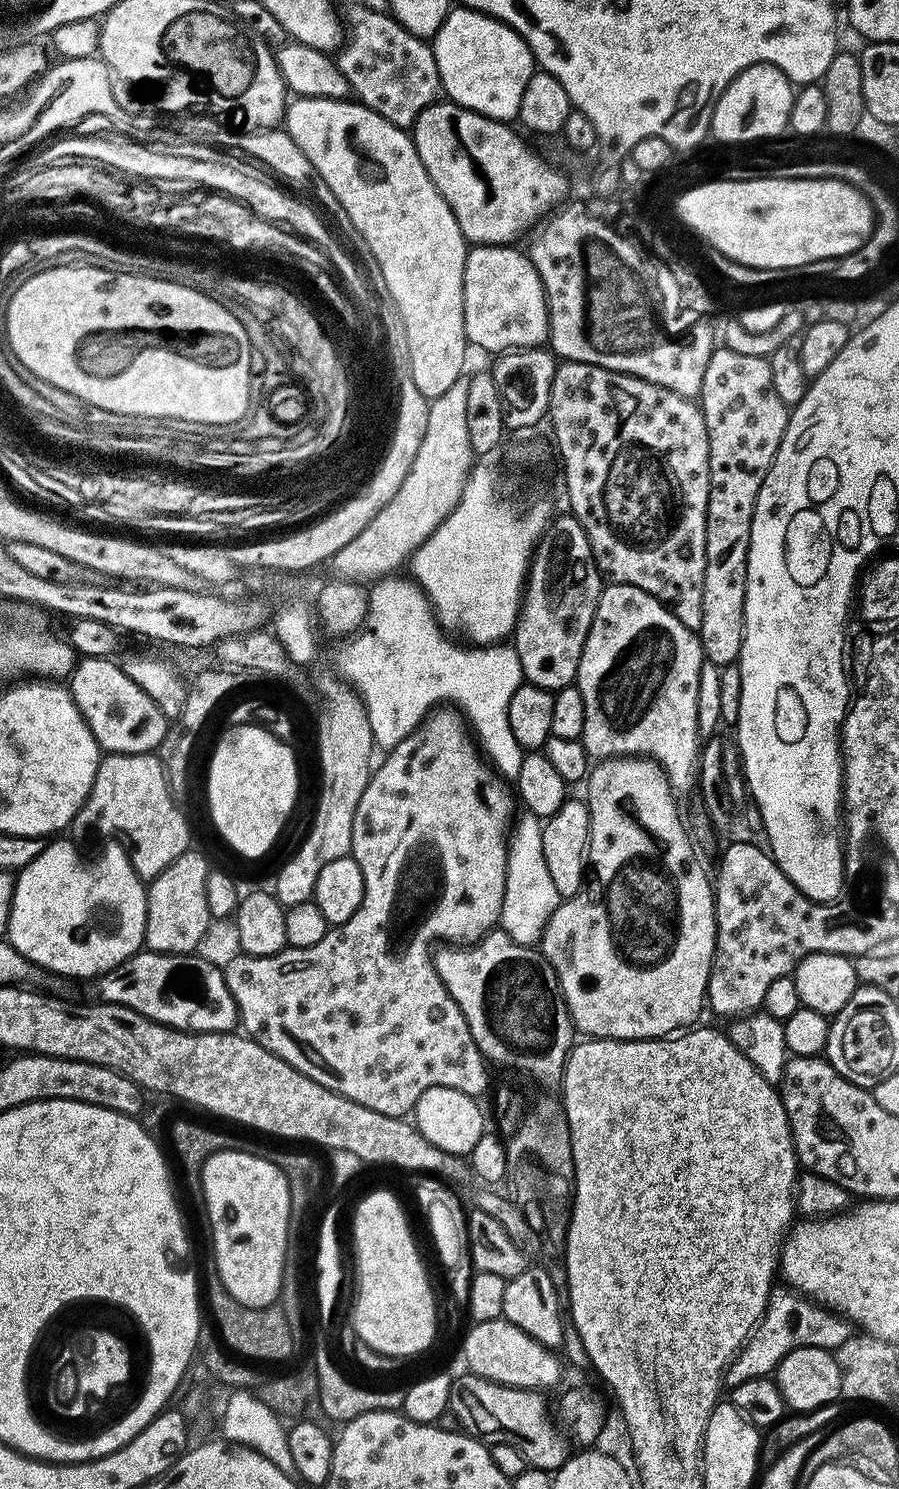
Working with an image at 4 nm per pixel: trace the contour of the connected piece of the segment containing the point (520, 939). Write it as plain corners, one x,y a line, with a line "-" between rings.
524,814
517,824
515,821
508,841
506,890
502,898
499,927
506,934
510,934
514,942
535,945
561,899
558,889
554,887
554,882
550,878
550,870
546,867
546,854
542,854
541,817

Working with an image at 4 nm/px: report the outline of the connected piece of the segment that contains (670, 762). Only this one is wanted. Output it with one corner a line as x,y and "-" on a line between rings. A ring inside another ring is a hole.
609,583
598,598
598,610
594,614
590,634
584,643
582,658
578,662
574,681
575,687
579,688
582,694
582,702
586,702
586,726
584,727
582,743
588,756
595,758
597,761
606,760
613,756
642,756
656,761
664,769
668,781
672,783
673,789
677,793
688,792
691,788
693,791
698,784
698,765
702,747
702,737
698,730
698,678
705,662
699,635
686,626
682,626
682,622
678,622
678,618
668,608
667,604
663,604
661,600
654,598
646,590
642,590
633,584

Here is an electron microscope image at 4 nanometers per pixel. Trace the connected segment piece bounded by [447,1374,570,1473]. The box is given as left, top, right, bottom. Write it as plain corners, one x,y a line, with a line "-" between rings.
463,1374
456,1376
452,1382
450,1390
449,1404
447,1411
456,1415
456,1420
461,1429
467,1435
475,1436
477,1440
483,1440
485,1444
509,1444
514,1446
524,1455
525,1461
533,1468
540,1468
544,1472
555,1473
556,1469
561,1468
567,1462
570,1455
570,1440
562,1431
559,1423
554,1419
550,1411
550,1404
544,1401
545,1393
540,1390
530,1388
511,1388
505,1384
499,1384
493,1380
487,1380
481,1376

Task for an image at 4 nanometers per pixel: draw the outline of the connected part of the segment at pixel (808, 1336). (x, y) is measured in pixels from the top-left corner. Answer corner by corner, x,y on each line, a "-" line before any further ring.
774,1286
768,1295
764,1317
757,1322
756,1328
748,1335
748,1341
728,1365
728,1371
722,1377
723,1383
731,1389
742,1382
750,1382
750,1378
771,1377
782,1358
795,1348
821,1348
834,1353
853,1335
853,1325
840,1313
808,1299
791,1286

